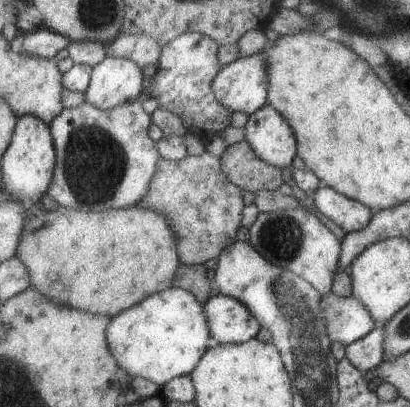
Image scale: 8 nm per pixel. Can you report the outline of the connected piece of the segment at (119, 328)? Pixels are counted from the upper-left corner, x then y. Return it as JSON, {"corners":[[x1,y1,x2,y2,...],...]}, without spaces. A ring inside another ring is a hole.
{"corners":[[173,286,155,295,150,295,142,303,116,315,111,319,106,331,109,351,116,359,118,366,128,372,132,378,136,376,147,378,160,387,173,378,191,375,202,355,209,349,207,341,210,337,210,327,203,305,190,291]]}

